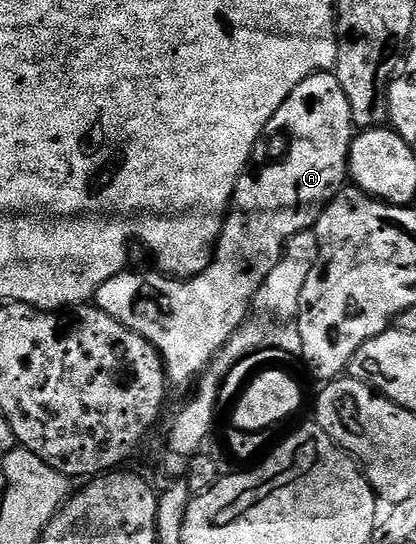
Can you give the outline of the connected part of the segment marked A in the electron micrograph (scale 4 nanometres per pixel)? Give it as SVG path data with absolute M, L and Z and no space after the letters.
M335 73L315 74L302 80L302 84L290 92L282 108L274 112L252 149L251 163L234 188L232 204L224 219L224 229L214 243L214 253L208 267L187 280L159 272L121 272L98 288L94 305L121 322L127 330L142 336L160 353L164 359L164 372L173 387L188 386L192 381L193 385L212 365L220 349L245 325L244 317L248 309L253 309L256 293L263 288L266 276L274 272L288 241L304 230L312 230L325 206L345 189L349 181L348 153L353 137L350 100L346 100L346 92L342 92L342 84L336 79Z

